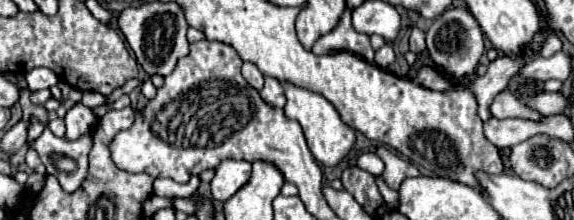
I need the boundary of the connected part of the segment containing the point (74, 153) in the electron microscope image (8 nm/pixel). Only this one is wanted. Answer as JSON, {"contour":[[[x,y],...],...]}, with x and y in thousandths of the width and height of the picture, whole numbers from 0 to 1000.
{"contour":[[[78,586],[64,632],[51,641],[51,668],[64,686],[85,795],[96,795],[106,850],[131,868],[152,786],[152,705],[162,668],[162,614],[152,605],[134,641],[113,641]]]}

